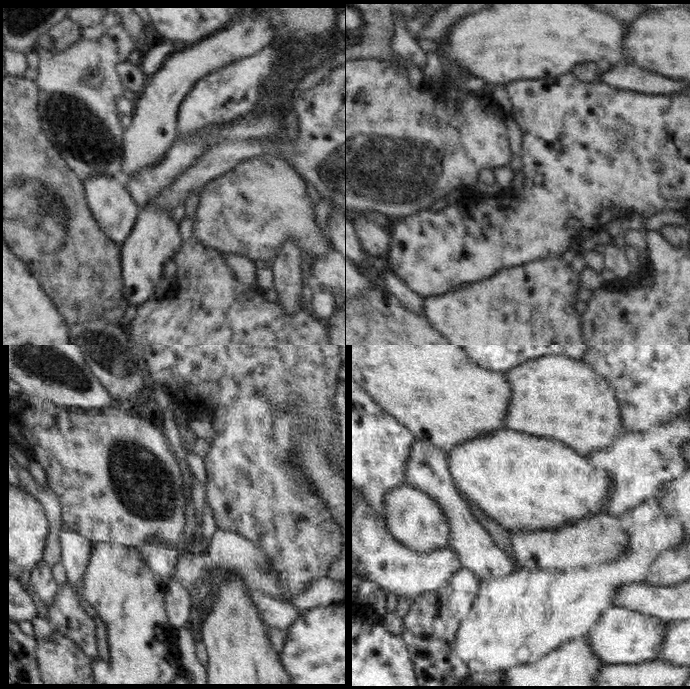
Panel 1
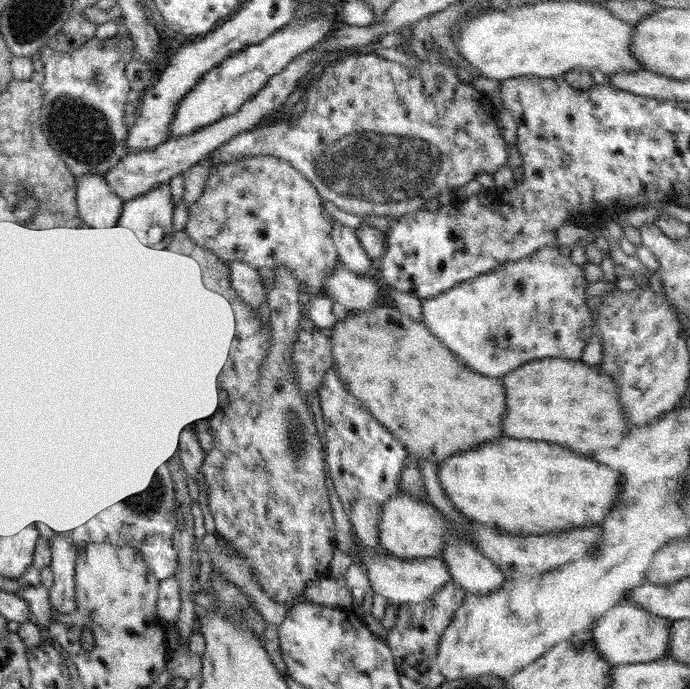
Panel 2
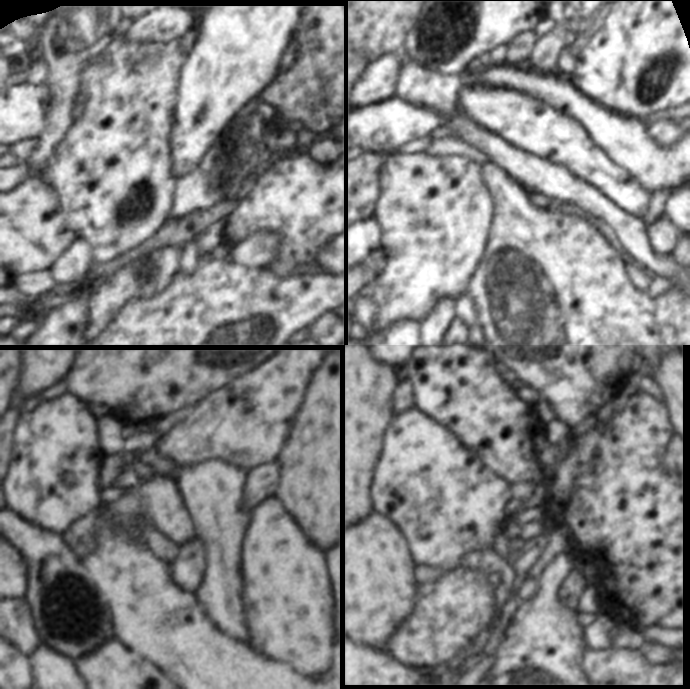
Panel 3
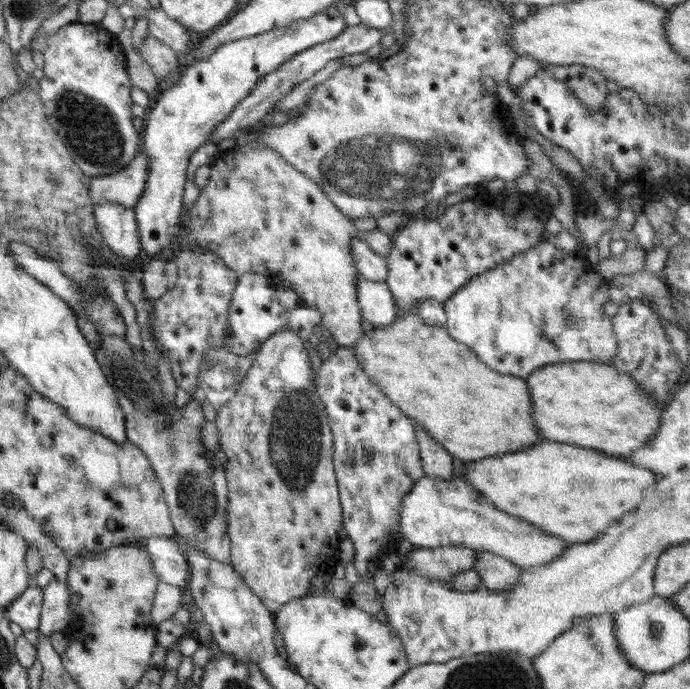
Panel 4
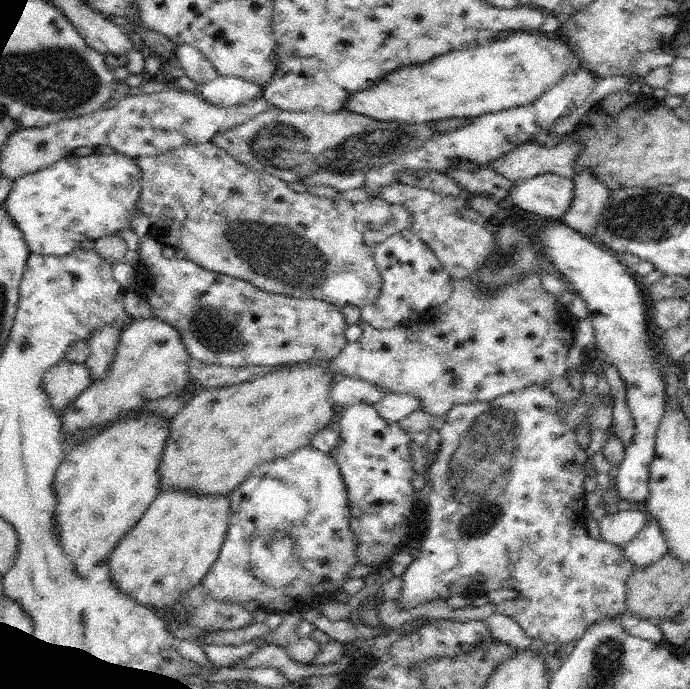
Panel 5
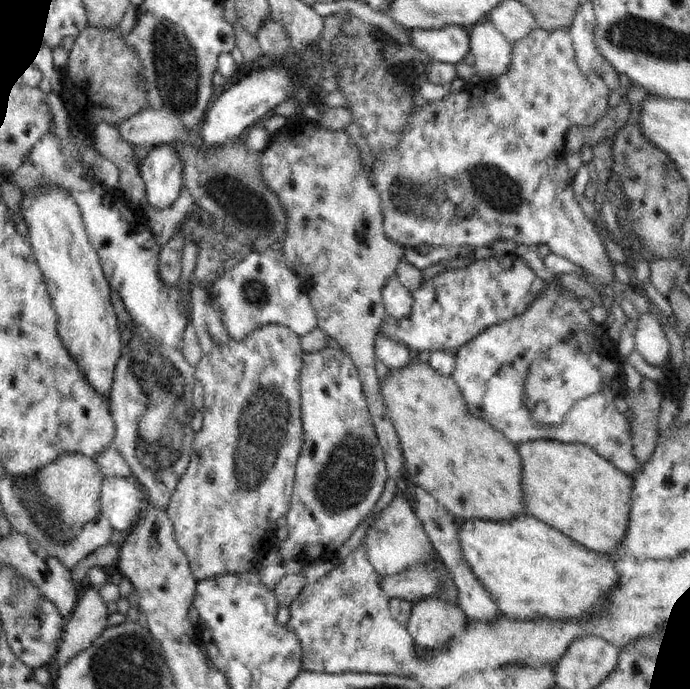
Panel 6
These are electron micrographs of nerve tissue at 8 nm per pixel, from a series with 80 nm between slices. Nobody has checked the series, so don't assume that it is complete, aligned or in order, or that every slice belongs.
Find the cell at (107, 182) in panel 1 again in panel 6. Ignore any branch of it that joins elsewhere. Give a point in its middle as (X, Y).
(162, 169)

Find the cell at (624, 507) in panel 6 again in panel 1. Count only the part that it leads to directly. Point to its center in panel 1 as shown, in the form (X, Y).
(540, 388)

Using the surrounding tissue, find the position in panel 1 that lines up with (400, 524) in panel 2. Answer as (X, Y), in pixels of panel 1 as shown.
(417, 511)

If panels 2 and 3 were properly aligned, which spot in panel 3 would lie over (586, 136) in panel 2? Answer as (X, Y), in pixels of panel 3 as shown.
(628, 479)

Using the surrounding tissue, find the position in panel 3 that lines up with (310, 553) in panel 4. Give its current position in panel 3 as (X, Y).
(134, 398)

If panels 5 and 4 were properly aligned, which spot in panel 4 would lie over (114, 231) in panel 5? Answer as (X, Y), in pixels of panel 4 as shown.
(350, 602)

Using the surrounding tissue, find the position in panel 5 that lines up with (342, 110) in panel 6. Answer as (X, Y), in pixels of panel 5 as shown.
(579, 374)

